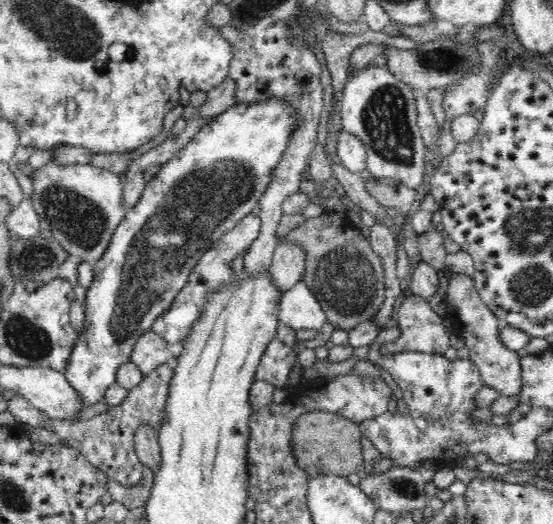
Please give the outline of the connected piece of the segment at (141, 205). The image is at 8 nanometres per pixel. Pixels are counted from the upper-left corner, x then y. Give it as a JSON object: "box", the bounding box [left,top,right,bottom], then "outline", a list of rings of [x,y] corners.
{"box":[65,96,303,406],"outline":[[[281,96],[262,99],[255,103],[236,103],[233,107],[227,109],[227,111],[214,117],[209,125],[205,125],[205,127],[195,135],[190,145],[187,145],[185,149],[179,151],[179,153],[167,161],[167,163],[163,163],[151,181],[146,183],[141,199],[130,209],[129,213],[127,213],[127,217],[125,217],[121,225],[117,227],[117,231],[115,231],[115,235],[113,235],[113,239],[111,239],[111,245],[109,245],[109,249],[107,249],[105,255],[103,255],[103,259],[99,259],[98,263],[95,263],[95,279],[93,279],[91,287],[87,289],[86,299],[84,301],[85,331],[83,331],[83,335],[77,335],[78,343],[74,350],[74,355],[71,357],[67,372],[65,372],[67,380],[70,381],[72,387],[78,389],[80,395],[85,398],[89,406],[97,404],[104,399],[108,388],[112,387],[118,381],[118,372],[122,369],[123,365],[132,362],[132,354],[141,335],[145,335],[147,331],[151,331],[153,322],[171,307],[179,291],[187,285],[187,281],[189,281],[189,277],[191,273],[193,273],[195,265],[197,265],[199,259],[205,255],[205,251],[207,251],[215,241],[219,241],[223,234],[227,233],[232,227],[235,227],[246,215],[249,215],[251,211],[258,206],[257,203],[261,201],[263,193],[267,191],[267,187],[269,187],[271,181],[273,181],[273,171],[275,171],[275,167],[279,167],[279,163],[283,161],[283,155],[285,155],[285,151],[287,151],[292,143],[293,133],[295,133],[297,129],[301,129],[301,123],[303,123],[303,118],[299,116],[297,108],[293,108],[293,106],[289,104],[289,100],[285,100],[285,98],[281,98]]]}

